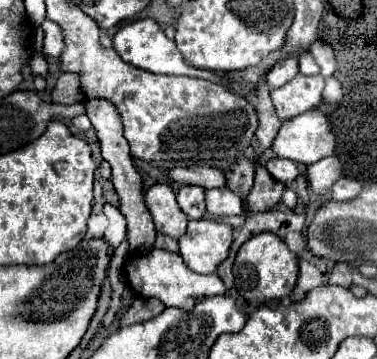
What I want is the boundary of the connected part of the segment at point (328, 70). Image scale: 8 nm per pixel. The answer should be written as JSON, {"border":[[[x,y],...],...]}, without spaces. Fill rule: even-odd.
{"border":[[[315,40],[315,42],[311,44],[309,52],[313,54],[315,62],[319,64],[321,76],[323,76],[323,78],[333,76],[333,72],[335,72],[335,54],[333,54],[333,50],[329,48],[329,44],[325,44],[325,42],[321,42],[321,40]]]}

